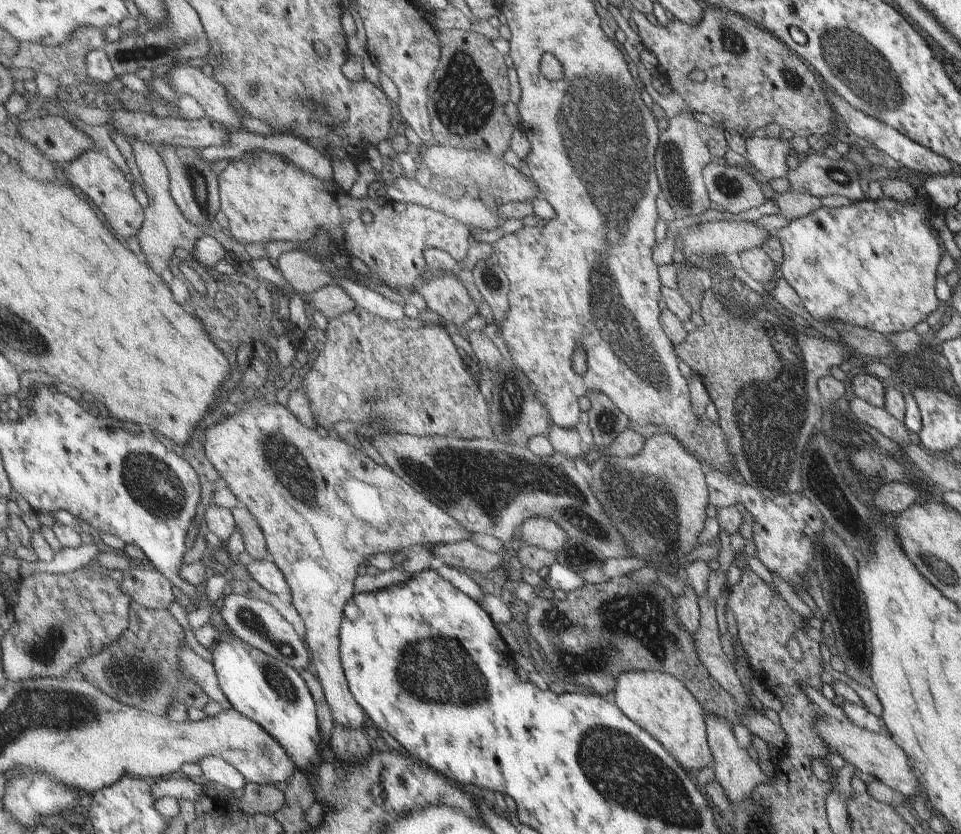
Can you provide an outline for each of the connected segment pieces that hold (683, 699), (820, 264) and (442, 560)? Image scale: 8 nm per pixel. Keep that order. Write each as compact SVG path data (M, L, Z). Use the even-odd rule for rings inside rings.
M628 671L620 674L616 690L612 695L624 714L639 723L648 734L653 735L671 751L688 770L696 773L696 768L706 768L714 762L714 752L710 752L710 738L704 705L688 690L687 685L675 675L663 672Z
M918 196L910 202L884 197L878 201L860 199L840 208L822 206L773 232L783 248L780 266L783 278L800 296L808 314L822 324L838 318L884 335L913 329L938 304L936 266L942 260L944 246L934 223L944 222L944 214L934 204L931 204L931 211L928 214L928 206Z
M470 539L428 547L433 554L433 565L446 564L456 570L492 572L500 562L500 554L492 554Z

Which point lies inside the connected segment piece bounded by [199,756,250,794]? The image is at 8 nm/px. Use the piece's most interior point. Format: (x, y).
(217, 769)

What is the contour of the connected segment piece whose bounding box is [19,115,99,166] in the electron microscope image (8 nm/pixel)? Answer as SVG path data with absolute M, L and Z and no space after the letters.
M49 115L21 122L19 133L48 158L64 166L80 158L86 150L99 148L96 140L66 116Z

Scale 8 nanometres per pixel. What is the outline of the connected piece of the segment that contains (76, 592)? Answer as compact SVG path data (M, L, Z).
M84 566L76 572L49 574L38 572L22 581L22 597L16 602L17 623L4 641L4 660L8 678L27 681L33 678L66 677L75 665L96 658L130 628L132 598L120 586L118 575L102 568Z

